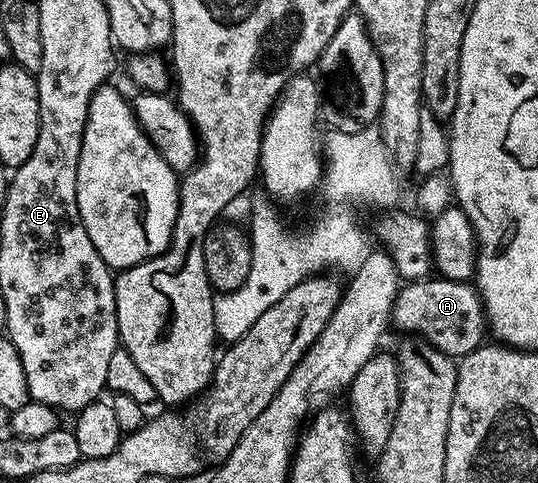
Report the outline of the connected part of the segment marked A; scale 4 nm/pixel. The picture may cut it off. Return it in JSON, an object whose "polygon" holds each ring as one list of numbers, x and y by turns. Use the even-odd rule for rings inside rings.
{"polygon":[[440,275,430,276,424,281,411,281,398,288,391,325,394,330,402,329,402,334,421,337,454,359,466,357,487,337,485,307,480,293,470,282,448,281]]}

